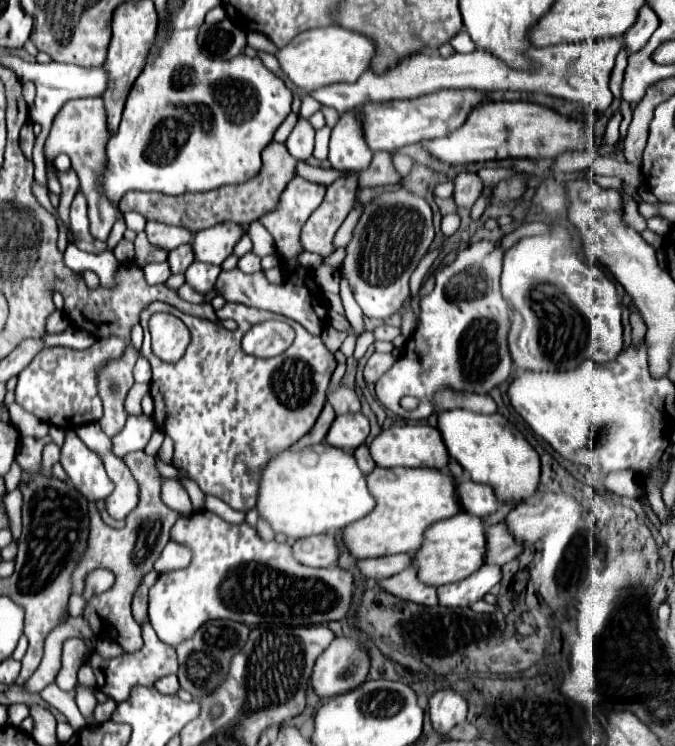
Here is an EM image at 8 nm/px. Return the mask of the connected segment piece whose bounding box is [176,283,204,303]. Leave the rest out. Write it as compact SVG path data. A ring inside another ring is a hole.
M186 283L176 291L180 299L184 301L190 301L190 303L202 303L204 301L204 295L196 295L196 291L192 291L190 287L186 287Z

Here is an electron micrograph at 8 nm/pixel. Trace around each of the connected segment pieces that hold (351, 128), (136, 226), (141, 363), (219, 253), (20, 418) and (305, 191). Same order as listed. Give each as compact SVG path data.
M340 119L332 129L330 137L330 153L328 161L332 169L338 171L364 171L368 169L372 153L364 147L364 139L360 139L360 131L356 131L356 123L352 119Z
M132 211L125 213L123 216L127 228L135 231L136 233L143 231L145 229L147 221L141 214Z
M138 357L136 367L134 367L134 379L136 383L150 383L152 379L152 371L150 371L150 363L144 357Z
M218 223L214 229L202 229L192 241L196 261L222 265L232 255L236 241L242 237L242 229L236 223Z
M12 403L8 409L10 409L12 425L20 431L20 435L30 435L36 439L42 439L48 435L48 425L40 419L36 419L34 415L26 413L24 409L20 409L18 403Z
M296 175L292 179L292 183L288 183L286 189L282 191L276 209L260 217L259 222L264 227L268 227L268 231L272 233L272 237L276 241L276 251L280 253L280 257L284 259L286 265L298 265L296 255L302 251L302 247L300 247L300 227L310 217L310 213L322 203L322 199L324 199L324 185L312 183L312 181Z

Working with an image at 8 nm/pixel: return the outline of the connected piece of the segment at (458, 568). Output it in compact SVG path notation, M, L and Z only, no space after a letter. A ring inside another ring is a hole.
M462 511L452 519L444 519L428 527L428 535L424 535L424 547L416 551L414 565L418 567L420 579L424 579L424 583L432 583L438 587L448 581L450 583L460 581L476 573L482 565L486 565L486 551L488 551L488 541L486 541L484 519Z

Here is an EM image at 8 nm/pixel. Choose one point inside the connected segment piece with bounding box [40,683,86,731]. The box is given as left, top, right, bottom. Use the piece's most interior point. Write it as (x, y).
(63, 700)

